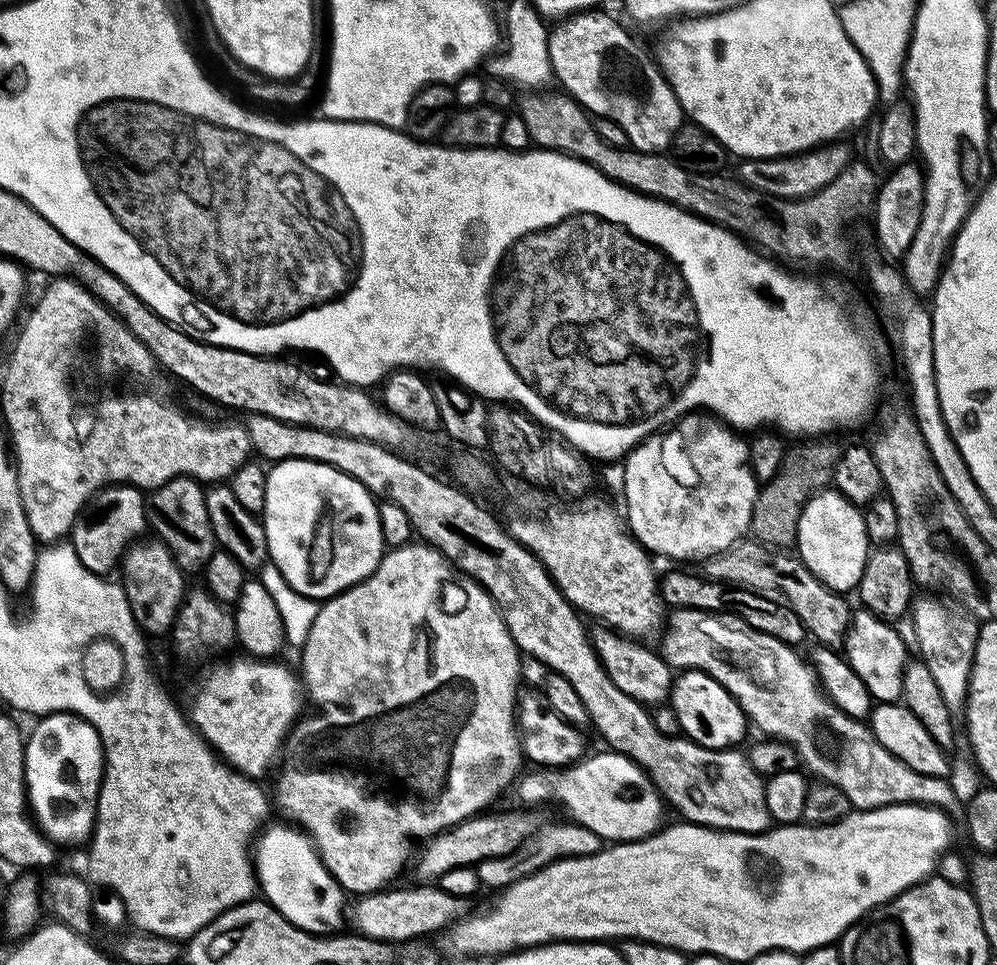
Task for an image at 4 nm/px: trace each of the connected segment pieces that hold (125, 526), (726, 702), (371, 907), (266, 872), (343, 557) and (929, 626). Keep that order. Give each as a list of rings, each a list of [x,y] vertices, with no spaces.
[[[110,484],[100,489],[88,501],[86,511],[70,533],[70,543],[75,548],[82,566],[97,574],[107,573],[107,568],[112,568],[115,564],[117,567],[118,561],[130,545],[143,537],[140,535],[144,532],[144,519],[148,514],[150,515],[146,507],[146,496],[141,489],[133,488],[130,484]]]
[[[684,670],[675,677],[670,693],[670,705],[676,711],[679,731],[703,748],[732,748],[750,728],[750,721],[735,698],[714,678],[704,672]]]
[[[416,886],[420,888],[402,888],[400,890],[381,890],[378,892],[370,892],[361,895],[359,898],[353,899],[350,904],[350,912],[352,908],[352,924],[351,926],[357,933],[367,936],[375,942],[383,942],[389,940],[390,943],[396,944],[399,940],[416,940],[419,936],[424,936],[427,932],[432,932],[435,928],[441,930],[447,929],[457,918],[463,917],[469,911],[469,901],[463,896],[455,896],[454,894],[446,894],[438,886]]]
[[[284,824],[265,827],[259,833],[260,845],[254,848],[254,875],[259,891],[264,891],[261,892],[263,899],[274,905],[295,928],[313,934],[331,933],[336,930],[331,928],[340,924],[340,911],[343,908],[345,911],[346,893],[321,862],[308,833]]]
[[[281,460],[273,463],[267,469],[267,473],[266,482],[262,485],[262,492],[264,492],[264,516],[262,515],[262,523],[266,542],[268,543],[267,559],[284,576],[285,581],[298,595],[306,596],[317,602],[323,602],[348,588],[352,588],[356,584],[360,584],[376,569],[380,557],[386,551],[386,545],[383,538],[383,527],[380,524],[380,509],[377,497],[368,491],[365,484],[358,482],[350,474],[346,474],[334,466],[323,464],[322,462],[314,462],[313,460]]]
[[[924,596],[915,601],[914,611],[910,616],[912,628],[916,631],[916,644],[920,647],[919,655],[930,666],[930,674],[934,674],[938,690],[942,690],[946,706],[953,710],[963,709],[968,702],[968,679],[972,673],[978,631],[977,621],[967,614],[956,612],[951,612],[946,605]]]

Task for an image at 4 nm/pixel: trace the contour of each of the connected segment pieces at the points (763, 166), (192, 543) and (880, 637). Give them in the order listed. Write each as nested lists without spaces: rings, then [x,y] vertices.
[[[829,142],[819,148],[810,148],[806,152],[797,152],[794,156],[774,156],[770,160],[745,159],[738,173],[739,179],[748,187],[762,192],[766,196],[779,196],[782,200],[801,200],[804,196],[812,196],[818,190],[830,186],[842,170],[851,164],[854,153],[844,142]]]
[[[191,477],[171,479],[162,487],[153,489],[148,500],[153,511],[156,510],[162,516],[165,527],[160,536],[161,541],[168,545],[181,571],[190,576],[196,571],[198,573],[203,571],[218,548],[208,514],[203,485]]]
[[[867,610],[851,613],[848,633],[848,652],[846,659],[854,674],[865,683],[873,701],[882,704],[895,704],[902,694],[902,678],[904,666],[910,659],[904,640],[895,632],[893,625],[887,620],[879,620]]]

